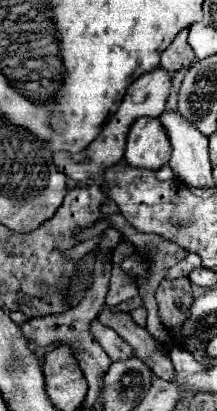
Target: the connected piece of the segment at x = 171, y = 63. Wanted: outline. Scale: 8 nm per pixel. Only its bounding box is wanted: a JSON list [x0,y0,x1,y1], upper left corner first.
[160,30,196,74]

